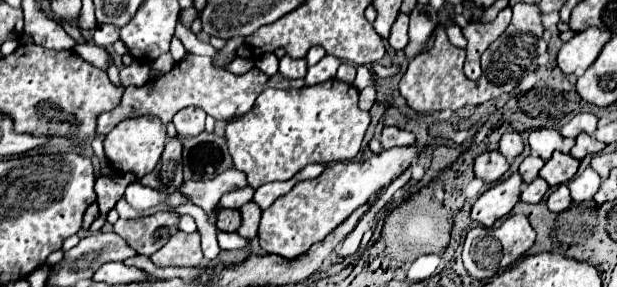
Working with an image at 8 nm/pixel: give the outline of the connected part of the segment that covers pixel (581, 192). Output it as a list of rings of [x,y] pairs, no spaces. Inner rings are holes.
[[[587,167],[579,177],[573,177],[569,181],[569,191],[571,191],[571,199],[575,203],[581,203],[581,201],[587,201],[593,197],[593,193],[597,193],[601,185],[601,177],[591,169]]]

